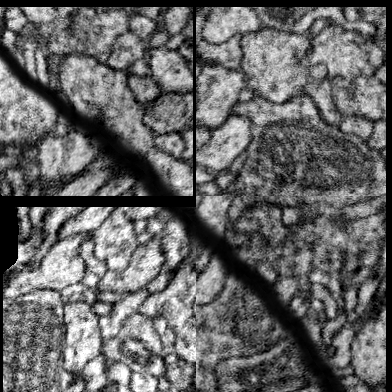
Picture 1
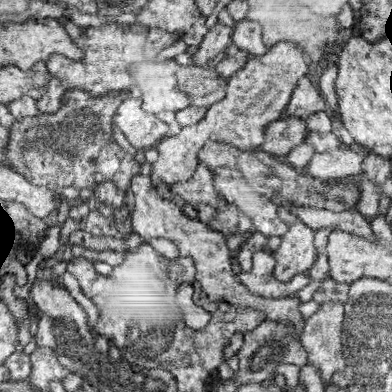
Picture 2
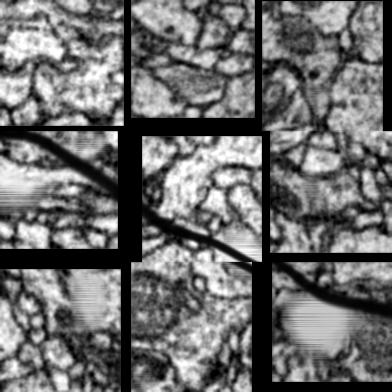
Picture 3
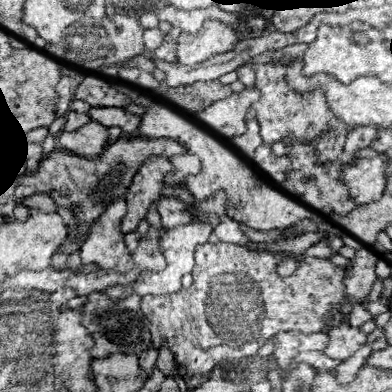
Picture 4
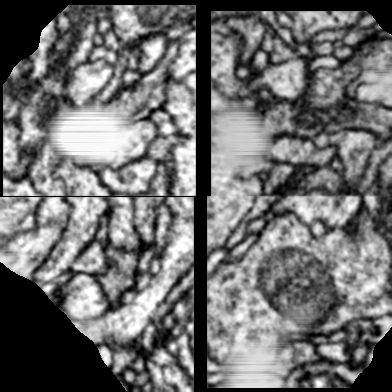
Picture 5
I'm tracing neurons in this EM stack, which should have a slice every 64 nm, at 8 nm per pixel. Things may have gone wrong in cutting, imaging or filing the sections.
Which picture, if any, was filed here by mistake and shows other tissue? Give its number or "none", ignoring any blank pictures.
none

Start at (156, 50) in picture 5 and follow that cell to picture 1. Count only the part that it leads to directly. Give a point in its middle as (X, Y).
(144, 90)

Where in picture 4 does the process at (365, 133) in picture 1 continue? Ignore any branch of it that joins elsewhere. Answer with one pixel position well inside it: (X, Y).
(362, 136)

